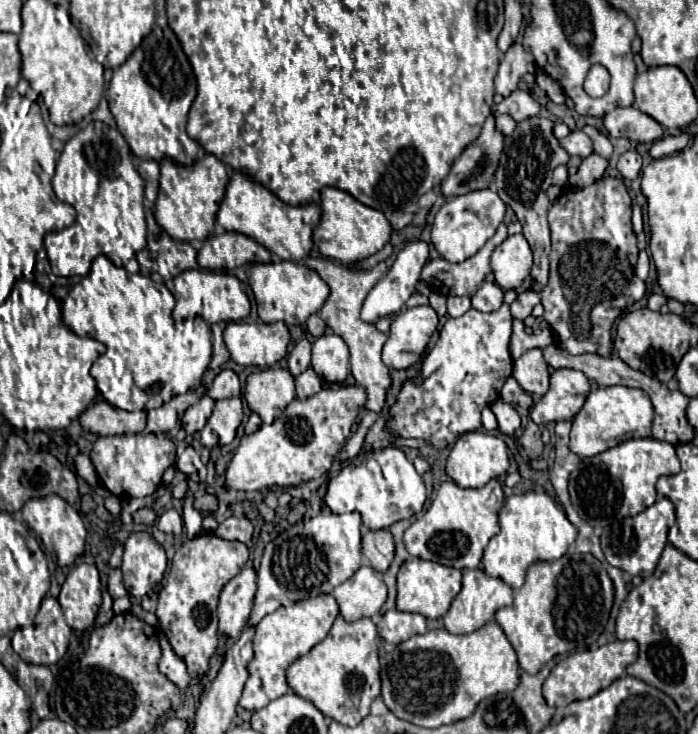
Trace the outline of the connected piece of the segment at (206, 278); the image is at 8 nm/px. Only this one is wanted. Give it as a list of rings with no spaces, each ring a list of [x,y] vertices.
[[[185,270],[175,278],[175,321],[190,320],[201,317],[208,326],[227,320],[243,320],[249,316],[249,298],[241,288],[237,276],[229,272],[203,272],[203,270]]]

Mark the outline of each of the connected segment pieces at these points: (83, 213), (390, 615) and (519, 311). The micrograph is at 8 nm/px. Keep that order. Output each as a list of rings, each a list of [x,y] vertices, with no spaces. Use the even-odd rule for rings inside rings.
[[[91,122],[65,144],[57,162],[53,190],[61,202],[77,210],[77,222],[73,228],[44,238],[43,247],[53,275],[87,276],[93,258],[99,254],[107,254],[116,266],[125,266],[136,252],[145,248],[145,180],[133,168],[129,152],[119,130],[103,122]]]
[[[389,610],[377,620],[379,636],[389,644],[401,644],[415,634],[427,632],[427,618],[423,614]]]
[[[533,290],[521,292],[519,298],[511,304],[511,314],[513,314],[513,318],[525,320],[525,318],[531,314],[531,310],[533,310],[535,304],[539,304],[539,294],[537,294],[537,292],[533,292]]]

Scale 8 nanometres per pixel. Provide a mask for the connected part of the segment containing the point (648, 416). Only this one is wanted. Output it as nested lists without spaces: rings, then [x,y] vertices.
[[[601,386],[587,396],[585,406],[573,418],[571,450],[577,456],[597,456],[623,440],[649,438],[653,422],[653,404],[643,390],[627,386]]]

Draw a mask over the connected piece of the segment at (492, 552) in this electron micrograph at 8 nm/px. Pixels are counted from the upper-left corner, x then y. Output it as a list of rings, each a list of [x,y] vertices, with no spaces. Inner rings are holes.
[[[529,490],[525,494],[513,494],[505,500],[499,512],[501,534],[493,536],[483,554],[483,570],[489,576],[501,578],[513,590],[523,586],[525,570],[537,560],[557,560],[561,558],[569,542],[577,538],[577,528],[567,520],[565,512],[559,510],[555,500],[545,490]]]

